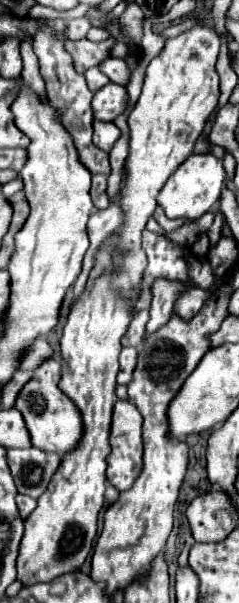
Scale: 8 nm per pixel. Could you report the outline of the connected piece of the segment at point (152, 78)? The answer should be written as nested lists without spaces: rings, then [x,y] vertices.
[[[194,27],[174,39],[168,39],[164,49],[150,61],[146,69],[146,79],[142,87],[142,95],[134,109],[128,115],[128,127],[130,127],[130,149],[128,157],[124,161],[124,179],[120,185],[120,209],[124,213],[122,225],[114,231],[118,237],[118,243],[112,251],[112,265],[108,265],[102,275],[94,281],[90,289],[84,289],[80,299],[72,305],[68,313],[68,321],[64,325],[64,333],[60,339],[62,349],[62,381],[60,389],[76,403],[76,407],[82,413],[84,421],[84,437],[76,451],[62,457],[60,469],[54,473],[48,491],[44,497],[40,497],[38,507],[28,515],[24,521],[26,531],[20,541],[20,551],[16,559],[16,571],[22,577],[22,585],[34,585],[34,583],[50,583],[56,577],[64,573],[78,571],[80,565],[86,561],[88,553],[92,551],[92,541],[98,533],[98,513],[104,505],[104,489],[106,489],[106,457],[110,453],[108,435],[110,435],[110,417],[112,407],[116,401],[116,375],[118,375],[118,353],[122,349],[120,339],[132,321],[136,297],[140,295],[142,275],[146,269],[146,255],[142,249],[142,233],[146,229],[148,219],[154,215],[154,209],[158,207],[156,195],[168,181],[168,177],[192,155],[194,145],[198,137],[202,135],[202,129],[206,125],[208,115],[218,103],[218,75],[216,75],[216,57],[220,51],[220,37],[214,29],[208,27]]]

